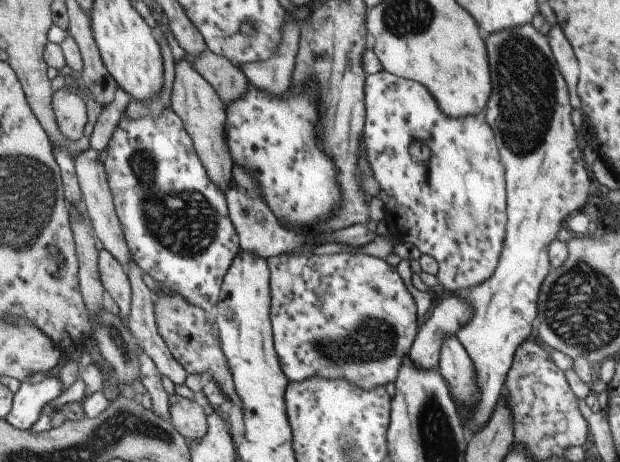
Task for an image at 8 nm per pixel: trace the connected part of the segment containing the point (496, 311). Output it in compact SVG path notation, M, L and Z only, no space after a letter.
M529 23L516 29L490 34L484 42L492 90L482 118L492 130L504 170L506 223L496 267L487 280L468 288L466 298L463 300L471 315L455 333L455 338L464 348L472 364L477 389L477 399L471 407L460 405L457 408L457 416L467 435L480 431L486 425L501 398L503 383L510 369L514 350L528 337L530 324L537 316L536 300L539 287L551 270L547 258L548 246L571 212L584 205L589 187L584 162L574 142L576 130L570 122L568 102L573 98L568 94L564 80L556 69L547 38L533 30Z

